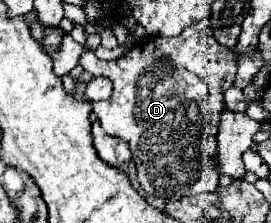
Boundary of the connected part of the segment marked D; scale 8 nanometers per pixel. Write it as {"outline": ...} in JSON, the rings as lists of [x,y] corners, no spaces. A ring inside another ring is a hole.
{"outline":[[[209,19],[189,25],[177,37],[149,37],[115,61],[101,61],[93,51],[87,51],[81,57],[81,65],[91,75],[111,79],[113,93],[109,101],[85,99],[85,83],[81,81],[75,97],[91,105],[105,133],[129,143],[139,185],[147,195],[179,201],[179,197],[195,197],[217,189],[217,125],[223,111],[223,91],[233,85],[237,65],[233,51],[223,49],[215,41]],[[141,55],[165,55],[163,73],[157,71],[157,59],[151,59],[155,83],[147,83],[149,59],[141,59]]]}

